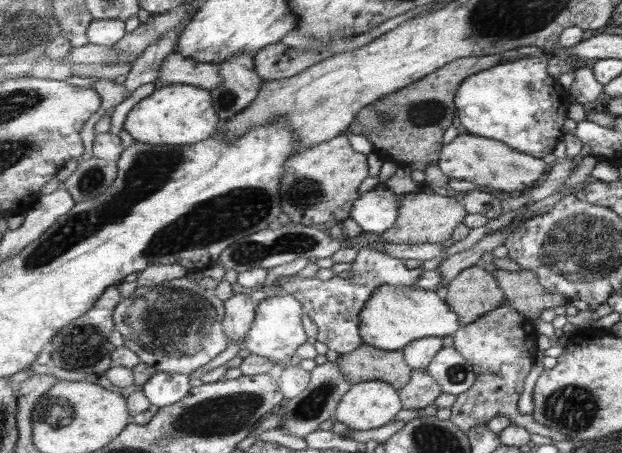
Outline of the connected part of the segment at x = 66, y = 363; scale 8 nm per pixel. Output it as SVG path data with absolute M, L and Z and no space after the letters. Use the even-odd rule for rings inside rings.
M118 284L109 287L106 292L99 298L96 306L80 317L77 321L73 321L71 325L60 330L52 341L51 358L55 366L79 373L93 374L100 376L115 366L112 359L113 351L116 349L111 342L109 336L111 332L116 331L116 324L113 320L114 311L123 301ZM55 344L55 346L53 346Z

